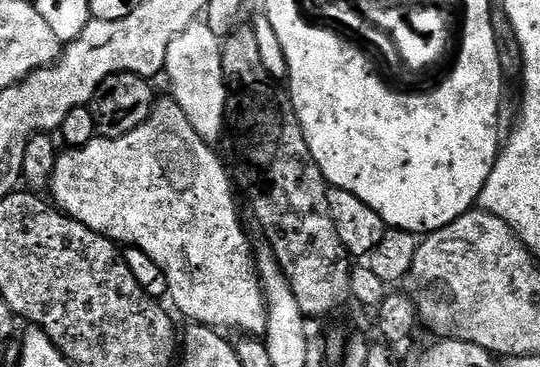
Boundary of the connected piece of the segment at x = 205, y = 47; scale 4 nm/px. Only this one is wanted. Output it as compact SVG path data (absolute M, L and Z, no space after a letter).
M198 22L187 26L187 30L183 30L183 34L179 34L167 49L164 70L164 75L169 76L169 88L173 91L170 92L171 98L179 110L187 114L187 122L195 126L195 134L211 146L216 145L216 140L226 131L225 103L229 92L225 89L221 41L222 37L211 34L209 24Z

